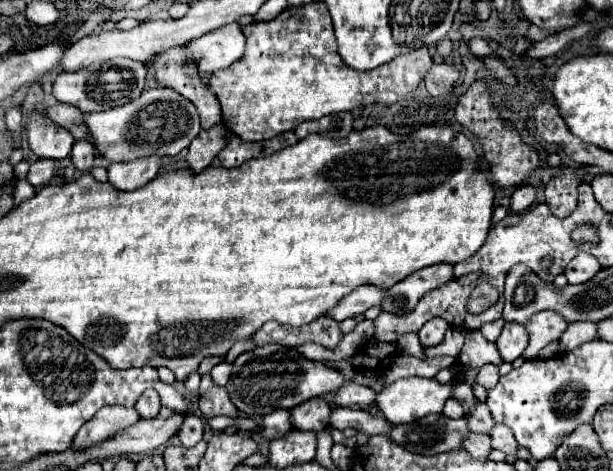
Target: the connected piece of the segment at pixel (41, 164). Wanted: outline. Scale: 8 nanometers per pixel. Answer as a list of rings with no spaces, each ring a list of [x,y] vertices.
[[[40,158],[36,162],[30,164],[30,170],[28,170],[28,176],[26,180],[32,184],[32,186],[42,186],[42,184],[48,184],[54,176],[54,160],[48,160],[48,158]]]

